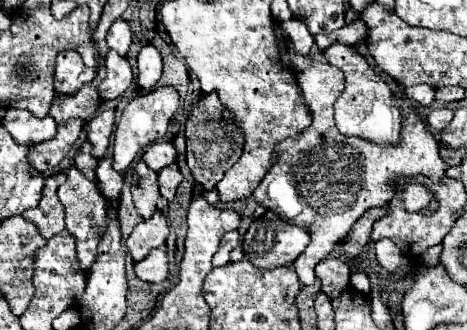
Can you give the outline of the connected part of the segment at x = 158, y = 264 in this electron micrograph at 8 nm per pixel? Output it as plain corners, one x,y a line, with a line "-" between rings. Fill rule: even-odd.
165,246
153,248
141,262
135,264
135,274
145,282
163,282
169,276

